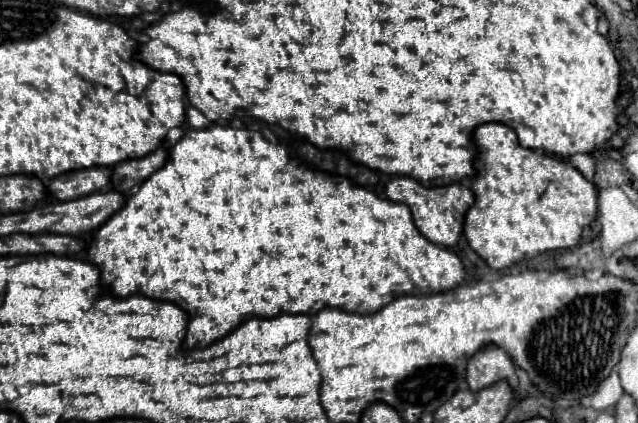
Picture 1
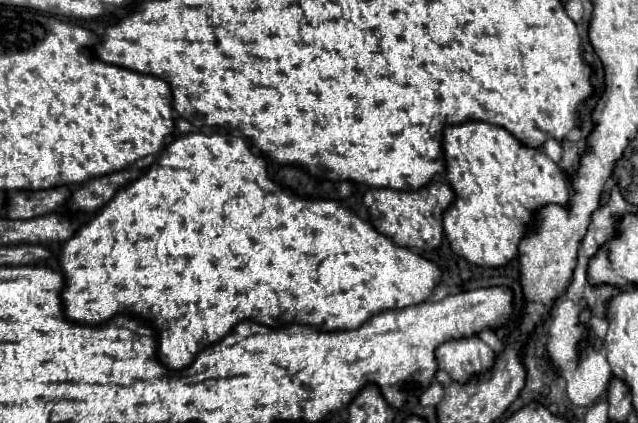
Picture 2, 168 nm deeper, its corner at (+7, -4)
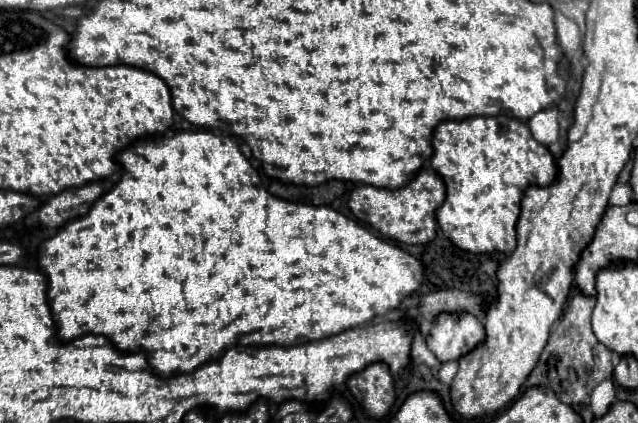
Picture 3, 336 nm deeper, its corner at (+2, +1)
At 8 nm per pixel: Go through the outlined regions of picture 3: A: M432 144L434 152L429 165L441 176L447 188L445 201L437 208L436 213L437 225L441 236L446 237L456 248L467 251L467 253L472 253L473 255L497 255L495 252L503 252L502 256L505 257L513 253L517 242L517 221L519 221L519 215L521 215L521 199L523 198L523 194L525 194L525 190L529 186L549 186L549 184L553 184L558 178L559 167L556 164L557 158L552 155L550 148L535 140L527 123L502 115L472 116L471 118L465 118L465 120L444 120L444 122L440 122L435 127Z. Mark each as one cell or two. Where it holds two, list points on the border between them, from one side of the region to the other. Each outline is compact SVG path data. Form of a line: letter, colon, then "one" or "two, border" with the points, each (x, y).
A: one

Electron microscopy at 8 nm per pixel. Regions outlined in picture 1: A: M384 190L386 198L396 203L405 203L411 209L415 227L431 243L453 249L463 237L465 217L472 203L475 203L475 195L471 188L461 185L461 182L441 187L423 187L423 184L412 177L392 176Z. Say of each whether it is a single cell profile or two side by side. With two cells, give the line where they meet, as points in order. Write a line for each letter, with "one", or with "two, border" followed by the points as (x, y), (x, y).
A: one

